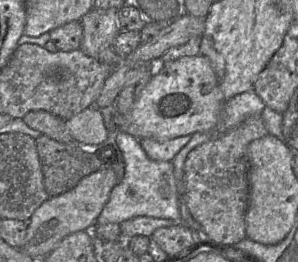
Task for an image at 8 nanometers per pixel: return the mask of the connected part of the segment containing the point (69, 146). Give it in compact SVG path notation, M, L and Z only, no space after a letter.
M105 125L107 129L107 139L105 142L99 145L80 145L77 142L70 143L62 143L52 138L41 134L37 139L34 139L36 142L39 158L41 161L42 172L44 176L44 186L48 197L59 196L65 192L73 189L84 177L100 170L111 169L115 172L116 177L119 181L122 180L125 173L125 163L123 160L123 156L121 150L119 149L116 143L116 135L119 131L110 131L108 127Z

